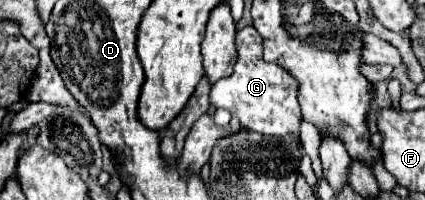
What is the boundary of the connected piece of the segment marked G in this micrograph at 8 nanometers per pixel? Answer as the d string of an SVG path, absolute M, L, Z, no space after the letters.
M253 26L237 30L235 46L239 54L235 62L235 70L229 78L221 78L213 84L209 94L211 106L225 108L227 112L231 112L231 116L237 118L245 130L253 130L263 136L277 136L277 138L293 134L297 138L301 124L301 108L297 100L299 82L283 66L267 64L263 60L263 50L261 50L263 46Z

